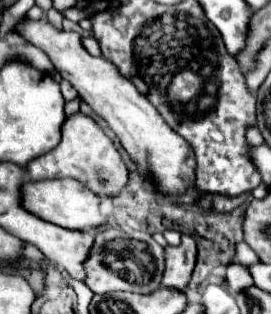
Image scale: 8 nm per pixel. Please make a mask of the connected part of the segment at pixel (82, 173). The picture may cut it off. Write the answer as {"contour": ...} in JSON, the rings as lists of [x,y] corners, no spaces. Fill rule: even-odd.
{"contour":[[[73,113],[65,119],[61,127],[61,135],[63,135],[61,143],[55,149],[35,157],[27,165],[27,179],[39,181],[39,179],[53,179],[53,177],[71,177],[83,183],[85,187],[89,187],[95,195],[101,195],[101,197],[119,195],[129,181],[129,169],[123,163],[113,141],[95,123],[95,119],[83,113]]]}

